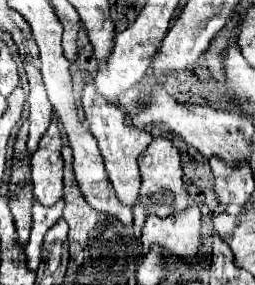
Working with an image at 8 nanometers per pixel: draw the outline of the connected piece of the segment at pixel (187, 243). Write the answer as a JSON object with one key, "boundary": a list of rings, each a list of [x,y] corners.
{"boundary":[[[189,206],[187,210],[181,210],[177,216],[149,216],[141,236],[143,248],[147,252],[151,244],[159,244],[165,252],[191,260],[199,254],[201,224],[201,210],[197,206]]]}

